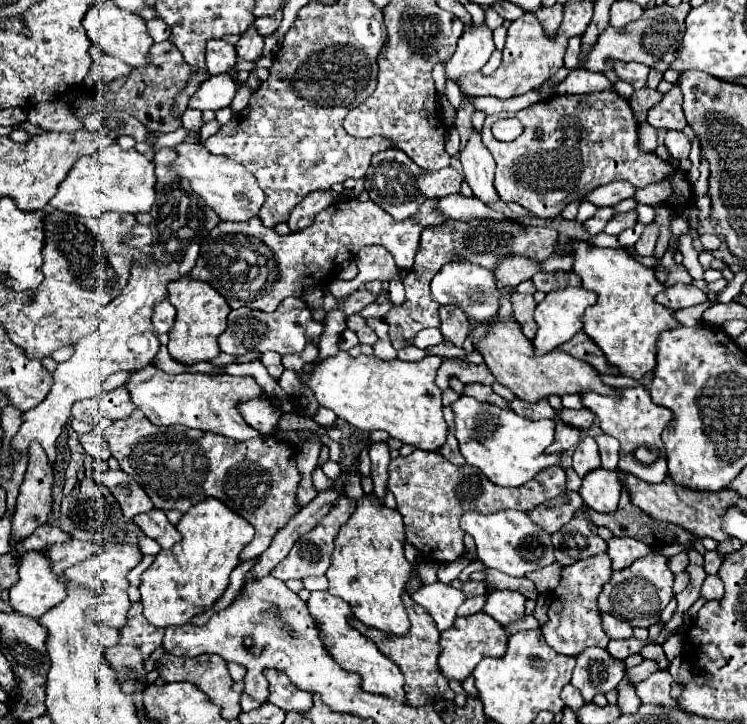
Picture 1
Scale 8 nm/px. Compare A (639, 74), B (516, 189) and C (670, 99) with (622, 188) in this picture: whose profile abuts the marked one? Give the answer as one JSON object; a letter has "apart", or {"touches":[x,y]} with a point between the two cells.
{"A":"apart","B":{"touches":[611,182]},"C":"apart"}

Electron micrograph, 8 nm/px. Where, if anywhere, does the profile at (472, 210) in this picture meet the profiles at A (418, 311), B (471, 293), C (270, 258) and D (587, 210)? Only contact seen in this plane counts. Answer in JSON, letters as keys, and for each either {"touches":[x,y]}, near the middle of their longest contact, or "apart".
{"A":{"touches":[478,218]},"B":"apart","C":{"touches":[441,211]},"D":"apart"}

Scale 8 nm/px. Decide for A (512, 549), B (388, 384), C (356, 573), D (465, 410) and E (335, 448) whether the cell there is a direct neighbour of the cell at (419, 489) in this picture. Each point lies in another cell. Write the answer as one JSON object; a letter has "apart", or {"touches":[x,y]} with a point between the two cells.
{"A":{"touches":[485,512]},"B":{"touches":[426,450]},"C":{"touches":[403,522]},"D":{"touches":[509,486]},"E":"apart"}

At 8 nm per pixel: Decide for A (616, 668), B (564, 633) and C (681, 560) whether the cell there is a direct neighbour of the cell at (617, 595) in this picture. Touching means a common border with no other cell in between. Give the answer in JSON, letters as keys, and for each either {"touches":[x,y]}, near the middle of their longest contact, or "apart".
{"A":"apart","B":{"touches":[601,592]},"C":{"touches":[669,567]}}

